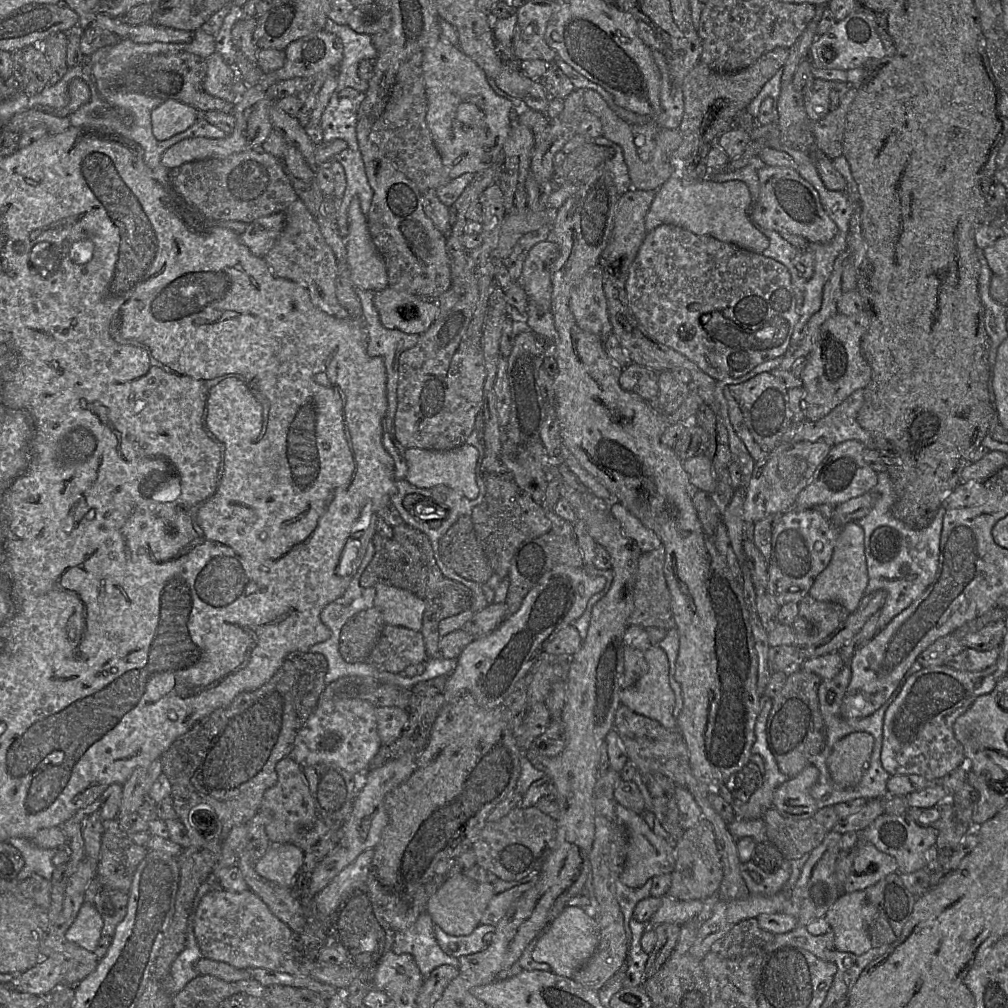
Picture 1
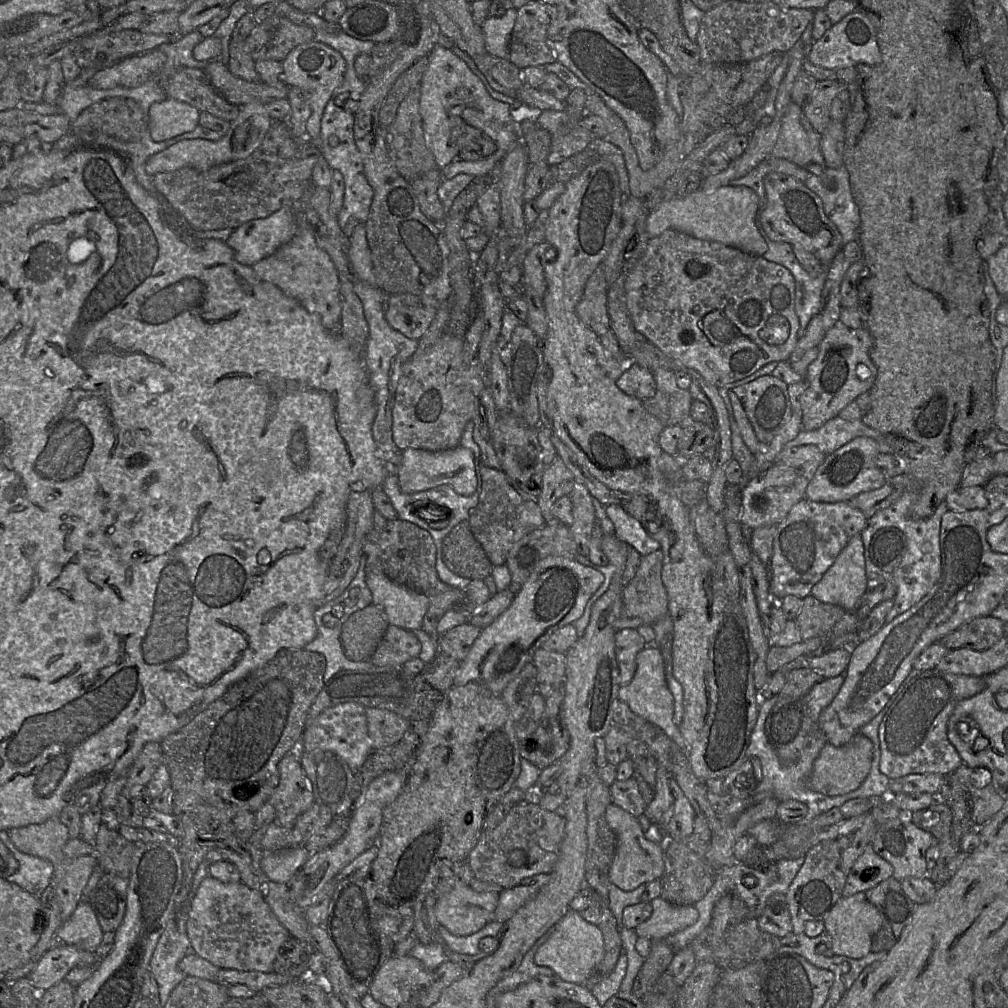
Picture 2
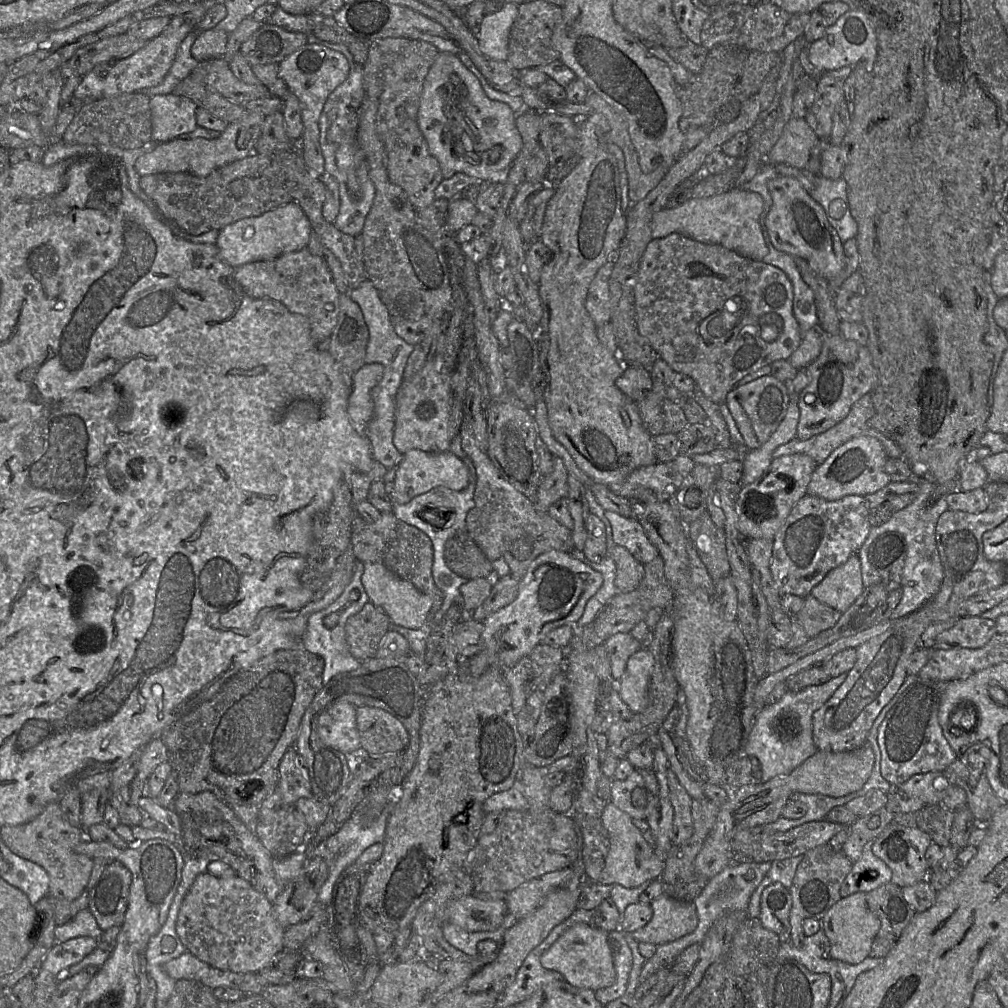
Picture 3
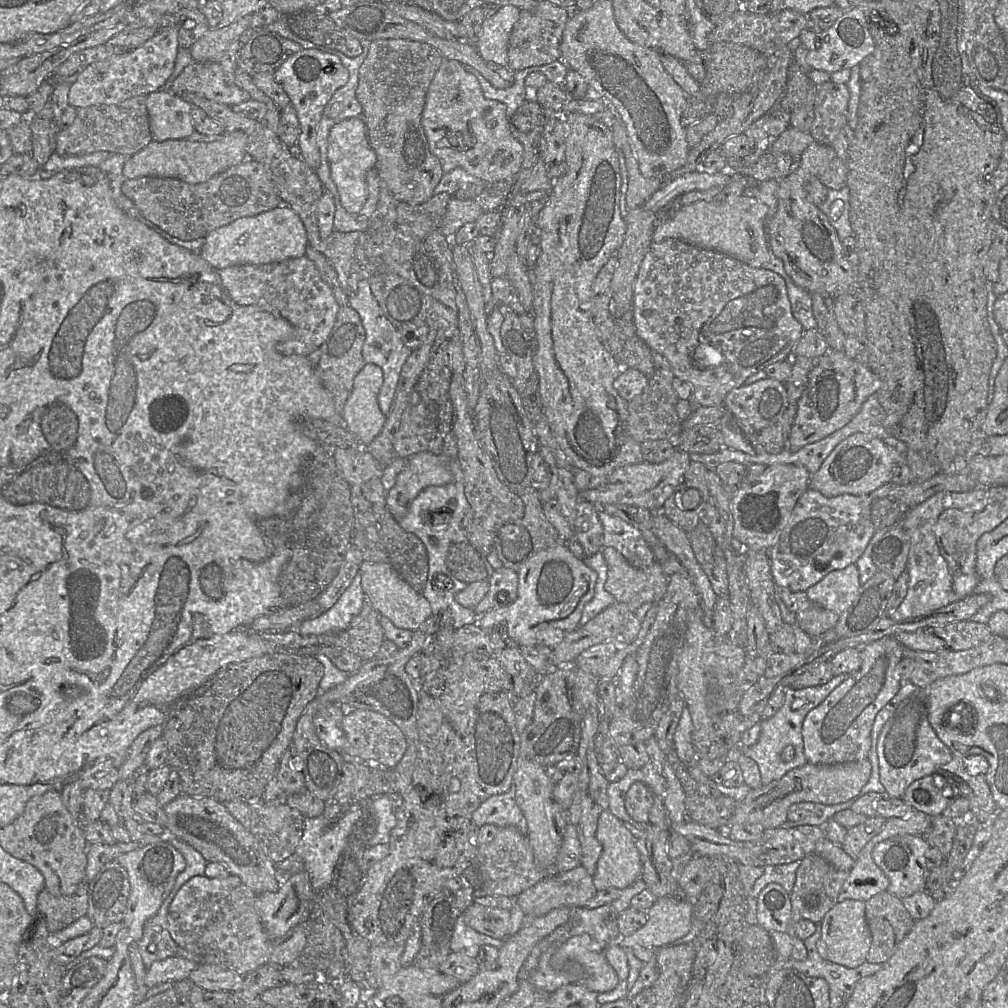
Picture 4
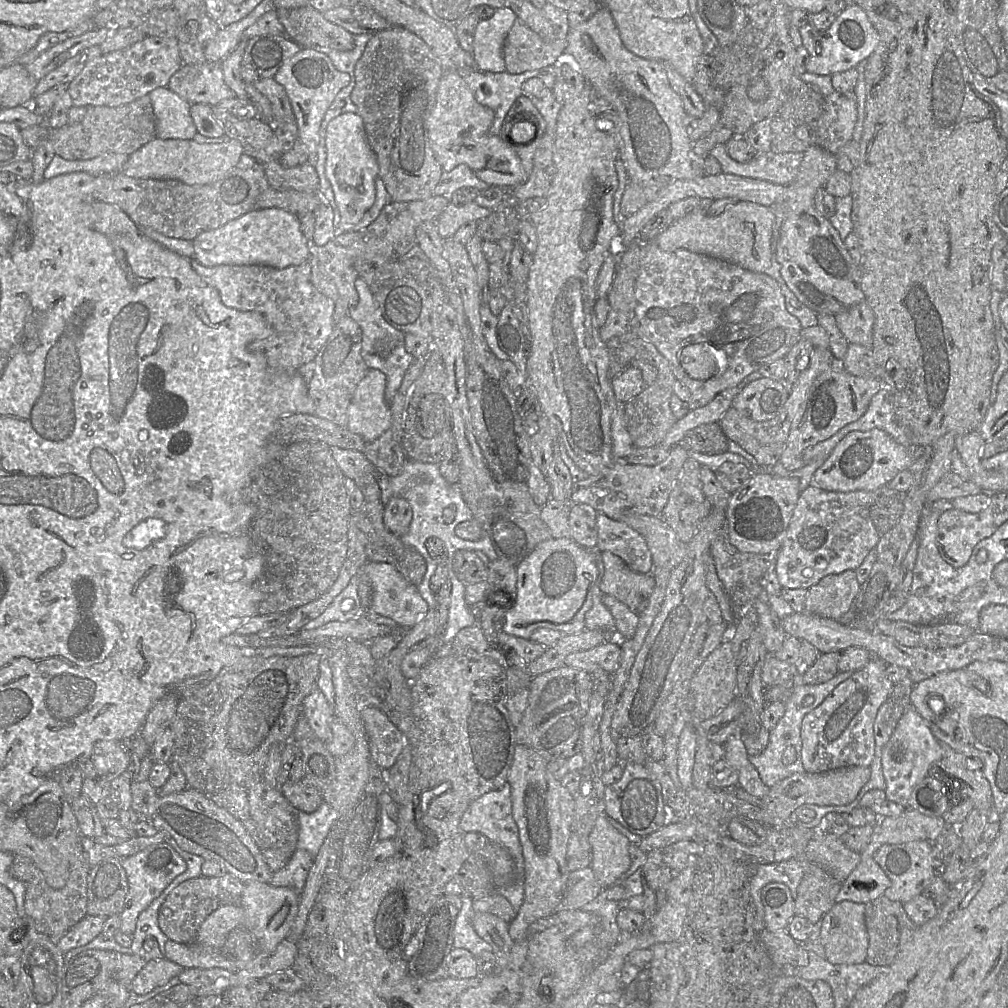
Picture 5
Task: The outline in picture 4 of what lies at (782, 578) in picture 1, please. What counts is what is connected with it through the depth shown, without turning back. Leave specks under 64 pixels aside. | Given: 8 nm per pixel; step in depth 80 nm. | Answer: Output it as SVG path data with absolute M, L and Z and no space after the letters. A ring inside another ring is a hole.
M809 487L799 498L778 541L769 550L771 574L776 586L806 592L830 572L856 563L876 532L870 505L869 494L825 497Z

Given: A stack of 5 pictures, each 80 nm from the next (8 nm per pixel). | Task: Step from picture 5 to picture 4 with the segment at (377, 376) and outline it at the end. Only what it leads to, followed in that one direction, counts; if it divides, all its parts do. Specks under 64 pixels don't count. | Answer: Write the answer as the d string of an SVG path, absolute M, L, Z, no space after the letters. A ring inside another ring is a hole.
M365 364L356 375L353 389L342 412L342 424L354 434L361 446L367 446L382 431L386 422L378 404L383 371L375 364Z

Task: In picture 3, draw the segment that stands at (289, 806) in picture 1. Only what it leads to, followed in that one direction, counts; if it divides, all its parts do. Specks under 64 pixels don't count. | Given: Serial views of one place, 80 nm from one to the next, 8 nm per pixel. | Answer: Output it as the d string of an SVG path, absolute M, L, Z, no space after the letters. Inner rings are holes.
M293 747L289 748L280 760L278 773L277 790L283 805L294 805L300 798L313 796L308 780L297 763L297 753Z

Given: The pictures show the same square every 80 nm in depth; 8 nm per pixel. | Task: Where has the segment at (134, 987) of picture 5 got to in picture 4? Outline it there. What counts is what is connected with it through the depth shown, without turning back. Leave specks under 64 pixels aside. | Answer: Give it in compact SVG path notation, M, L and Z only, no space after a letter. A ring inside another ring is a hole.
M174 956L155 961L146 971L145 985L152 988L166 982L178 982L188 979L192 971L198 969L200 963Z

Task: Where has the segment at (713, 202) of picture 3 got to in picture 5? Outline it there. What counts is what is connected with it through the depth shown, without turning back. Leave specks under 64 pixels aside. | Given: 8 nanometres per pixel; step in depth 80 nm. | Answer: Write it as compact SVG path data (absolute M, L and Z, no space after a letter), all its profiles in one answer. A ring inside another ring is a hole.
M737 201L714 217L705 212L689 213L663 230L655 241L667 252L683 248L725 260L752 272L765 273L771 266L775 220L773 208L750 201Z

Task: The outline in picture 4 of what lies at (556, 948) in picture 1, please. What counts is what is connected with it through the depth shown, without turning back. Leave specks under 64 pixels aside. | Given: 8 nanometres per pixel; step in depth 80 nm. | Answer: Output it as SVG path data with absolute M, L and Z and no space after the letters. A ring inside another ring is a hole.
M587 934L568 938L561 943L549 964L555 971L579 964L583 969L582 981L577 983L597 994L610 992L619 983L616 971L605 957L605 950L601 950L600 945Z

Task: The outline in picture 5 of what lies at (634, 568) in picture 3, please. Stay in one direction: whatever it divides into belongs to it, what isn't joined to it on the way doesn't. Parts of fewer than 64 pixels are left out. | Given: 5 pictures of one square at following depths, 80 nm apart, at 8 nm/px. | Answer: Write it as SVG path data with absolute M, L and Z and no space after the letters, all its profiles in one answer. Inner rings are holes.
M609 551L600 553L604 565L604 574L599 584L601 592L615 597L636 612L643 601L648 601L654 589L654 578L632 571L621 558Z

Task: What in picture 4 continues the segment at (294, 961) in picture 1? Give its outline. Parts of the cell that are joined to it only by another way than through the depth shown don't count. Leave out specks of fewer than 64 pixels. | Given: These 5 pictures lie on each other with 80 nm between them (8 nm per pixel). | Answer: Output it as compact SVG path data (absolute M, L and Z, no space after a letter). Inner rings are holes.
M235 875L209 878L193 876L176 893L168 914L168 930L175 943L202 957L207 963L223 966L241 976L255 971L268 962L271 941L256 910L257 894Z

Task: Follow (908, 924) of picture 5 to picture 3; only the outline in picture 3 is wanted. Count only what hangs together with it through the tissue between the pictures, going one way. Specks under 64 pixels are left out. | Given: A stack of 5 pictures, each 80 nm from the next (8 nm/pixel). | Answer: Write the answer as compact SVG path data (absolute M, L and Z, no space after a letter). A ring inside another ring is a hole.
M892 882L866 893L866 901L869 910L881 923L869 956L885 958L896 945L916 911L905 900L902 888Z

